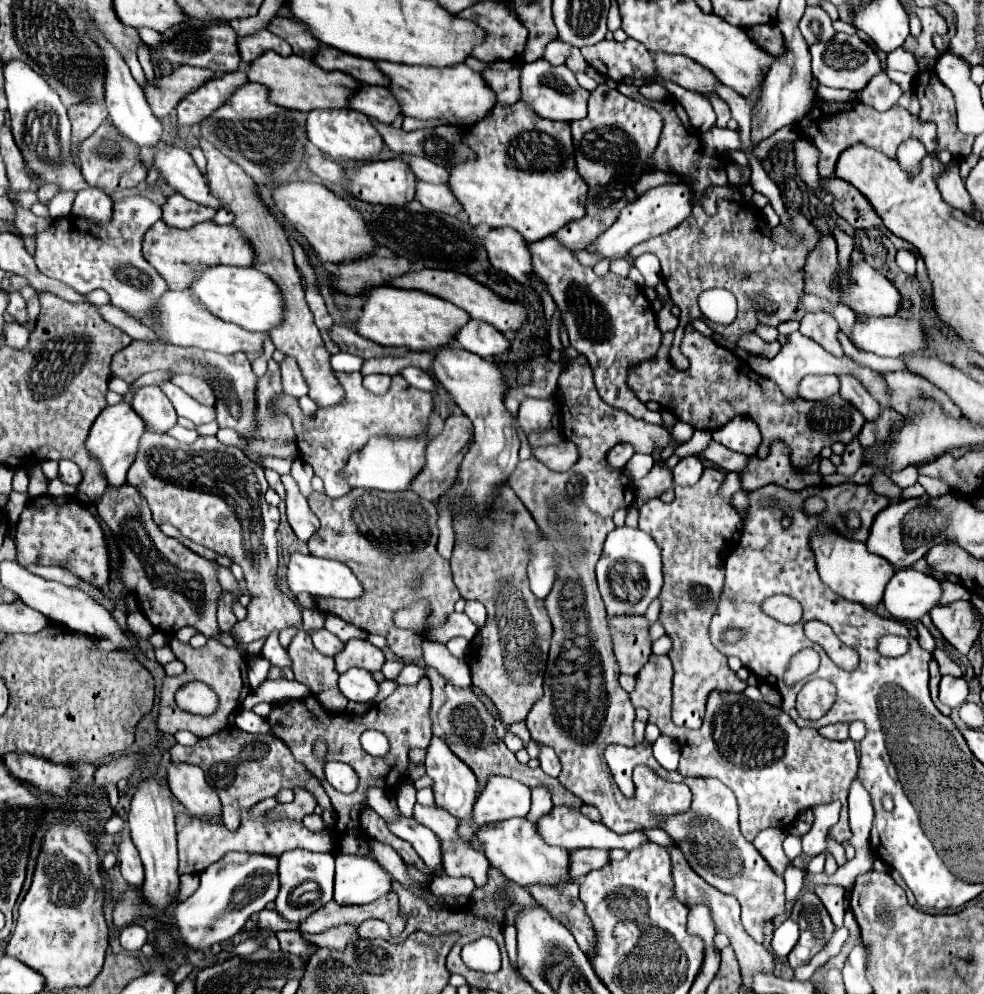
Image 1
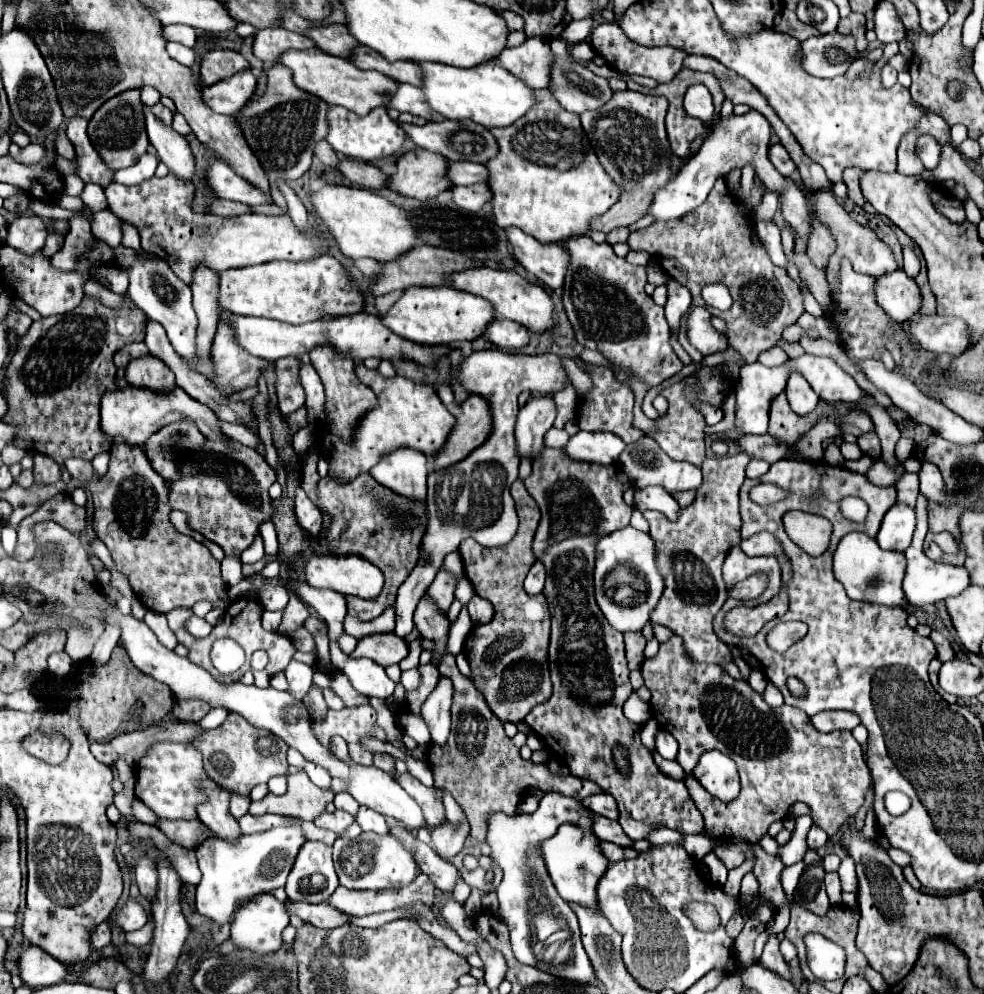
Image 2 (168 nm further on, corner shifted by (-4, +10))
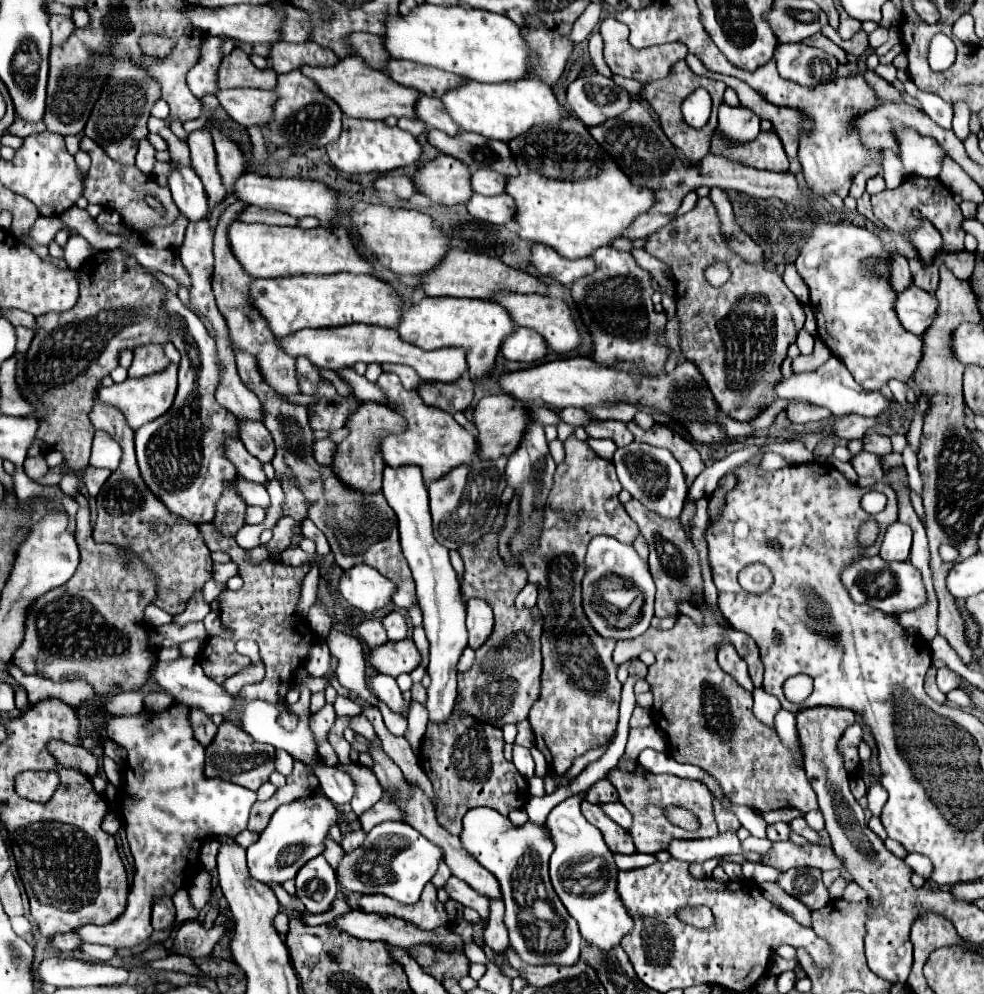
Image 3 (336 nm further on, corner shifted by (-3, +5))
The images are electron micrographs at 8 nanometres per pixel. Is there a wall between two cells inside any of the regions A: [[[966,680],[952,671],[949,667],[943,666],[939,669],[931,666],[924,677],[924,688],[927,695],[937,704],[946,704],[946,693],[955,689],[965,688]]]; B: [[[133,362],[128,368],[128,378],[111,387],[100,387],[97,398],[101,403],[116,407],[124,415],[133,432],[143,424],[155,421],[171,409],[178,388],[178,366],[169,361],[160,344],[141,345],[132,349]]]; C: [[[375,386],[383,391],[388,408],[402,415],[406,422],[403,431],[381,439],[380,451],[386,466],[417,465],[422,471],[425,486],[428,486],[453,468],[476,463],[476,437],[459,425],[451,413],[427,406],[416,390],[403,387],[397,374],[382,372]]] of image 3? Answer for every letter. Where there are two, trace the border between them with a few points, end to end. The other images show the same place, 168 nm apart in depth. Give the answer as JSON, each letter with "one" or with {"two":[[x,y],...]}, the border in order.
{"A":{"two":[[936,669],[935,681],[937,687],[945,693]]},"B":{"two":[[170,362],[163,370],[158,372],[142,377],[128,378]]},"C":"one"}

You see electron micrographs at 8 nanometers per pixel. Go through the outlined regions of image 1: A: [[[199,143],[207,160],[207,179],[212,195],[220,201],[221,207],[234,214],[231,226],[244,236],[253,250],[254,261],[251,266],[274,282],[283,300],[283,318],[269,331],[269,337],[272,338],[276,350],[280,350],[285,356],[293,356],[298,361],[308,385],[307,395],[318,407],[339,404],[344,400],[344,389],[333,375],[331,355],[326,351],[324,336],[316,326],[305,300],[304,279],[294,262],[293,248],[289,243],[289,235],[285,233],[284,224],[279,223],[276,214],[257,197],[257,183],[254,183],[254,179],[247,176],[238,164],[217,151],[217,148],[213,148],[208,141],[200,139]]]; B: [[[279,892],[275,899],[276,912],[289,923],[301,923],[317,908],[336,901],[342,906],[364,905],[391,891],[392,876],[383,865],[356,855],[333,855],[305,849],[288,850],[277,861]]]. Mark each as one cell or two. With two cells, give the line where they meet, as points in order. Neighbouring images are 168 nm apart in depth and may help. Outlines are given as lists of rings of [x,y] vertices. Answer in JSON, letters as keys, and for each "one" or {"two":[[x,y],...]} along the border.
{"A":"one","B":{"two":[[336,856],[334,858],[333,898]]}}

